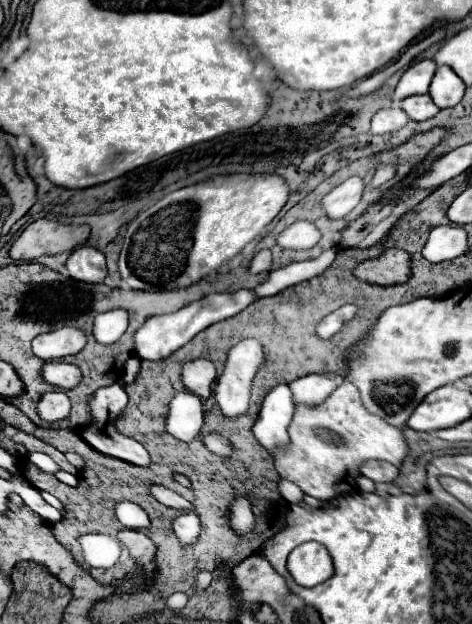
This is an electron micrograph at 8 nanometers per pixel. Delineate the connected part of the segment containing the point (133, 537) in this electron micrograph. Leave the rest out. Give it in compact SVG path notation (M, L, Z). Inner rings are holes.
M120 530L120 542L124 540L124 546L130 550L130 556L140 562L146 570L154 572L154 554L156 544L138 530Z

